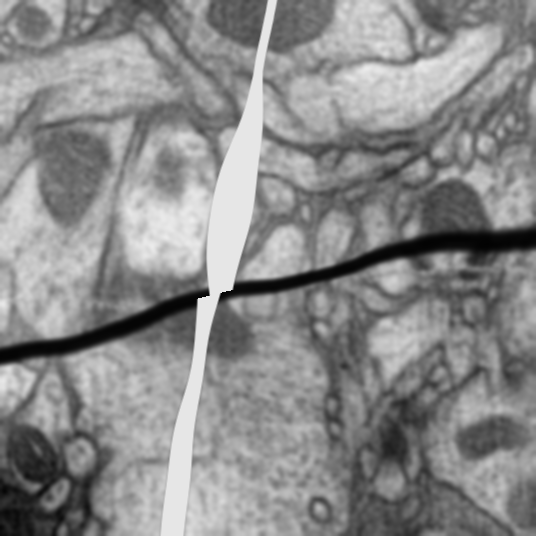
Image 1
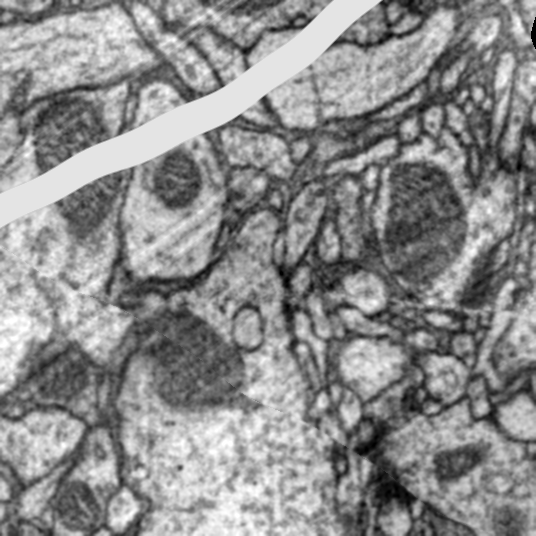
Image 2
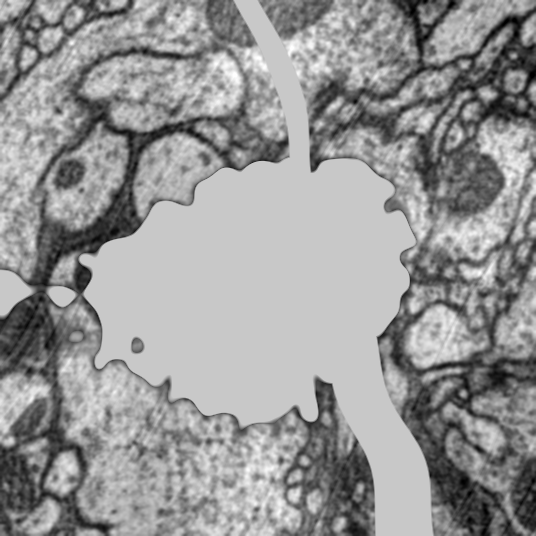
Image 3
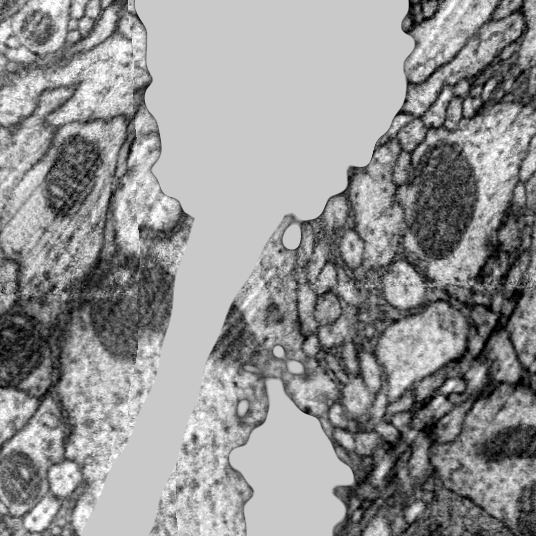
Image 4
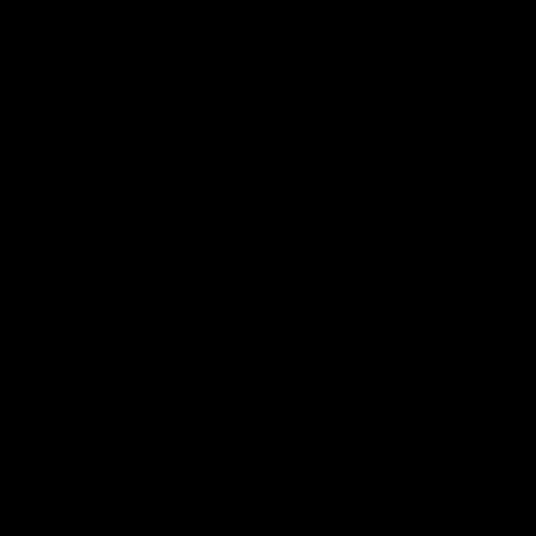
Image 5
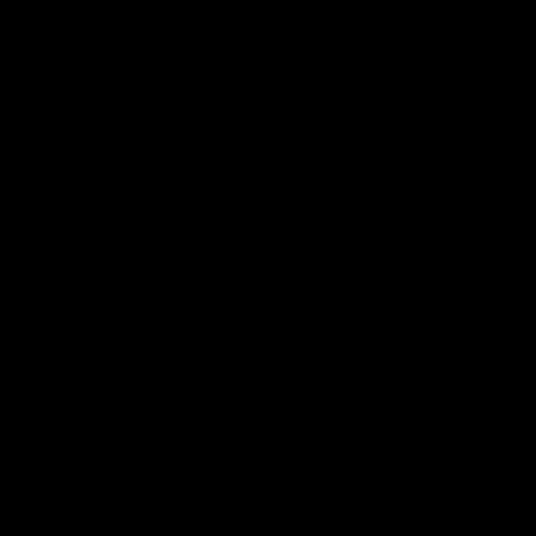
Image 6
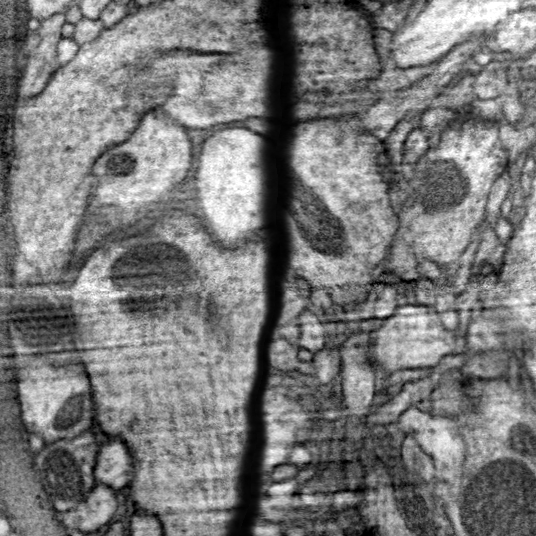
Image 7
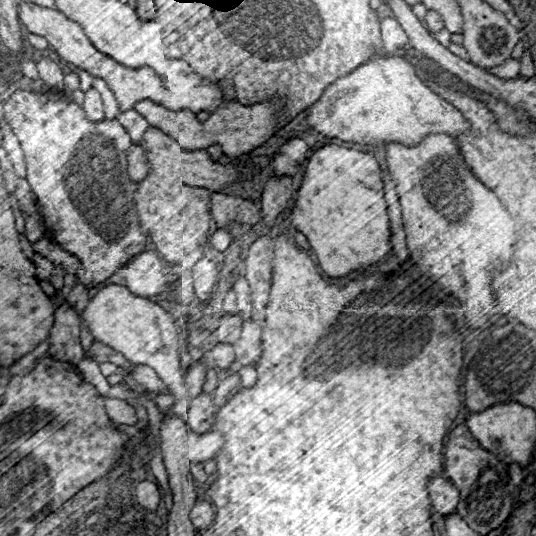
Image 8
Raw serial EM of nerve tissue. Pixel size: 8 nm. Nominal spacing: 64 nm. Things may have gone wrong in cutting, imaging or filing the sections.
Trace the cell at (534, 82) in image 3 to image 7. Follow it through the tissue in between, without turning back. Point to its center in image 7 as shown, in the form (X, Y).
(514, 110)

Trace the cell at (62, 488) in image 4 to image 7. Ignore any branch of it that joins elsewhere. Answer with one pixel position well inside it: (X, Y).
(113, 462)

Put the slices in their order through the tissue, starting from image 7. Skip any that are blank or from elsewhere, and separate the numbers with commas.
7, 3, 8, 4, 1, 2

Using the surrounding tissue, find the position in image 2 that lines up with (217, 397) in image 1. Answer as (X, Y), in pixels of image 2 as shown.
(237, 444)

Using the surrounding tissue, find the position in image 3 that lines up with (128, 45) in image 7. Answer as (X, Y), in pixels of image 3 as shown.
(87, 50)

